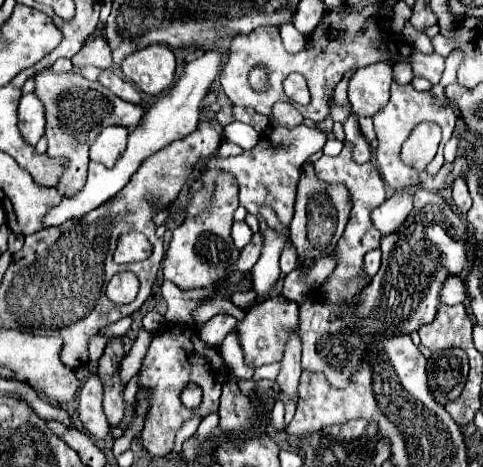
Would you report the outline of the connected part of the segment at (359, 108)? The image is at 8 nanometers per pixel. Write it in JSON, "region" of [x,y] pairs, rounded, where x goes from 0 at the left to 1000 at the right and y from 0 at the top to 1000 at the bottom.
{"region":[[[801,133],[743,146],[723,171],[723,218],[739,248],[772,253],[805,214],[814,150]]]}

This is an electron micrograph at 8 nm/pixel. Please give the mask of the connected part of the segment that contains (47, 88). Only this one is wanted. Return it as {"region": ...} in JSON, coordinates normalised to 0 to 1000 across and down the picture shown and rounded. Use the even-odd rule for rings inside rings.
{"region":[[[93,146],[77,154],[72,201],[85,210],[93,227],[97,330],[135,343],[118,407],[126,420],[139,424],[147,424],[159,407],[168,407],[168,398],[176,398],[180,390],[184,313],[193,308],[193,296],[201,296],[201,287],[209,287],[209,278],[230,266],[251,266],[259,274],[284,270],[300,244],[296,227],[280,227],[234,206],[234,197],[217,193],[217,184],[209,184],[205,176],[188,176],[168,158],[155,158],[151,150],[118,158],[106,146]]]}

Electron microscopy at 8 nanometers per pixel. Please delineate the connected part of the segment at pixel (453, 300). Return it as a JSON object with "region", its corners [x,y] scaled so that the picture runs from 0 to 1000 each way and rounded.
{"region":[[[930,591],[925,604],[917,608],[913,621],[913,651],[954,651],[967,638],[967,621],[963,621],[963,604],[950,600],[946,591]]]}

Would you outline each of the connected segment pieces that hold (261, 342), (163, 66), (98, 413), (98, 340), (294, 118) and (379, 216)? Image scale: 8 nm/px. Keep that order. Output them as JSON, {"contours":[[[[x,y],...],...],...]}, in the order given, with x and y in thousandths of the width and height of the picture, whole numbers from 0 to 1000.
{"contours":[[[[553,638],[549,647],[524,655],[511,677],[491,690],[491,715],[507,754],[507,775],[524,788],[545,779],[582,775],[598,715],[619,711],[619,655],[611,647],[598,647],[594,638]]],[[[300,99],[263,116],[251,154],[308,206],[333,201],[362,163],[362,120],[346,99]]],[[[201,801],[184,805],[159,839],[164,899],[197,942],[222,942],[230,934],[230,912],[217,899],[217,887],[209,874],[209,844],[213,844],[213,827]]],[[[193,719],[188,728],[184,728],[184,773],[201,773],[209,760],[213,758],[217,745],[217,732],[226,732],[226,724],[213,724],[213,719]]],[[[573,218],[565,227],[565,253],[561,253],[561,266],[573,266],[573,270],[590,270],[590,274],[607,274],[615,266],[627,261],[627,248],[598,223],[598,218]]],[[[834,407],[834,411],[818,411],[789,441],[781,441],[768,458],[768,471],[789,501],[805,501],[839,475],[851,450],[855,450],[855,415]]]]}

